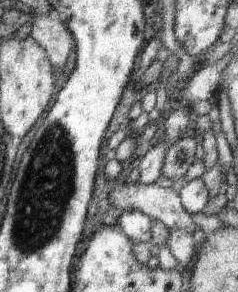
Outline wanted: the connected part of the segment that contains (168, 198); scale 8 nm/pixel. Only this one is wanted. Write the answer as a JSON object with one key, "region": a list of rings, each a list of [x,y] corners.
{"region":[[[119,181],[109,193],[108,202],[122,211],[142,211],[169,229],[178,227],[193,234],[199,228],[181,205],[178,192],[172,187]]]}

